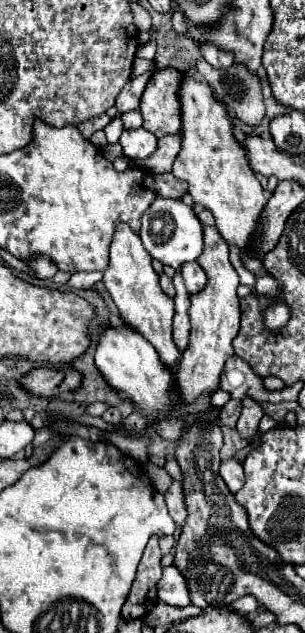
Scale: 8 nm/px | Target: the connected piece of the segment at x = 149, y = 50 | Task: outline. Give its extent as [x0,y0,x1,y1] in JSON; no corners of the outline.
[136,31,157,60]

